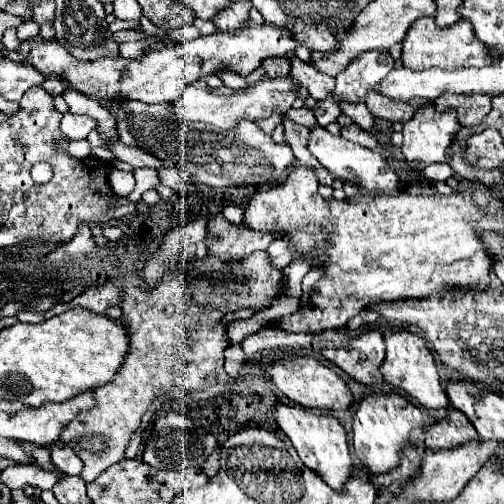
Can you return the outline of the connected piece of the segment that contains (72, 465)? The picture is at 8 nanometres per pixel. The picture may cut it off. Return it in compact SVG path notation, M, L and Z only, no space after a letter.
M53 445L51 447L51 463L65 475L79 475L81 473L81 459L75 457L75 451L67 445Z

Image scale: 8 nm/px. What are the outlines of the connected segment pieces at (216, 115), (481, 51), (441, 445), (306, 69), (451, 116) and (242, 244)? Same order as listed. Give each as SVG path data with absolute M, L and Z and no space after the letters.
M283 77L283 79L263 79L251 87L239 89L231 95L213 95L209 91L209 87L201 85L201 83L191 83L183 89L181 97L173 103L171 113L177 117L177 121L181 121L183 125L207 125L213 129L233 129L237 127L239 121L247 119L247 121L261 121L267 119L273 111L289 111L293 105L293 99L297 99L297 93L293 91L293 87L299 85L293 77Z
M421 17L419 21L415 21L415 25L411 25L407 37L403 39L401 63L403 67L413 71L423 71L429 67L439 67L439 69L479 67L479 65L491 65L491 49L475 37L473 25L467 17L461 17L455 25L445 29L439 29L433 17Z
M449 409L443 419L439 419L437 423L425 429L425 445L433 451L451 449L455 445L461 445L477 437L479 435L475 433L475 427L471 425L471 421L457 409Z
M293 53L289 57L291 61L291 73L295 73L295 79L301 81L301 85L311 93L315 99L327 99L329 91L333 91L335 81L323 73L315 73L311 65L305 65L305 61L297 59Z
M427 105L427 109L421 109L421 113L415 113L415 117L403 125L405 139L401 151L409 163L419 161L425 167L431 163L449 163L449 147L459 127L453 109L437 113L433 105Z
M221 213L213 215L207 223L205 245L221 263L239 263L253 251L265 251L271 241L273 237L267 237L267 233L251 233L251 229L231 225Z

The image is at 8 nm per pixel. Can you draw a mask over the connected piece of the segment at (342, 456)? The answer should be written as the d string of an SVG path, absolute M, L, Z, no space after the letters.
M289 401L275 403L275 421L277 421L279 429L291 439L301 461L309 469L319 473L323 477L323 481L327 481L327 485L331 485L333 489L341 489L343 481L347 481L347 477L353 473L347 433L343 429L343 425L331 415L315 415L297 405L289 405Z

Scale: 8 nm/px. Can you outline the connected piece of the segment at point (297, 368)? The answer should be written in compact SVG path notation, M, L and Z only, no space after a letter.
M289 355L281 361L275 361L269 367L269 377L275 383L275 387L289 397L293 403L305 407L305 409L321 409L321 411L347 411L353 395L349 393L345 381L329 367L319 363L313 357L299 357L299 355Z

